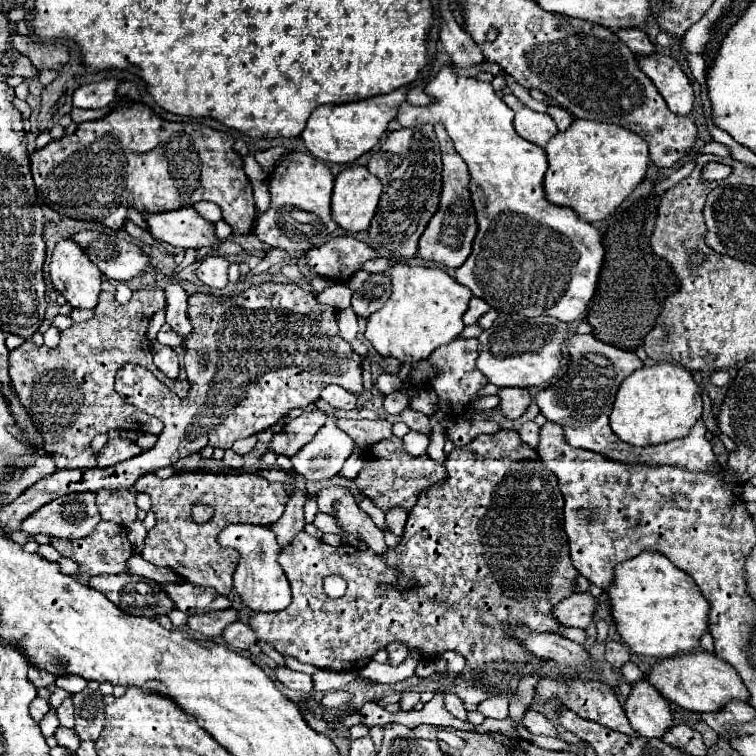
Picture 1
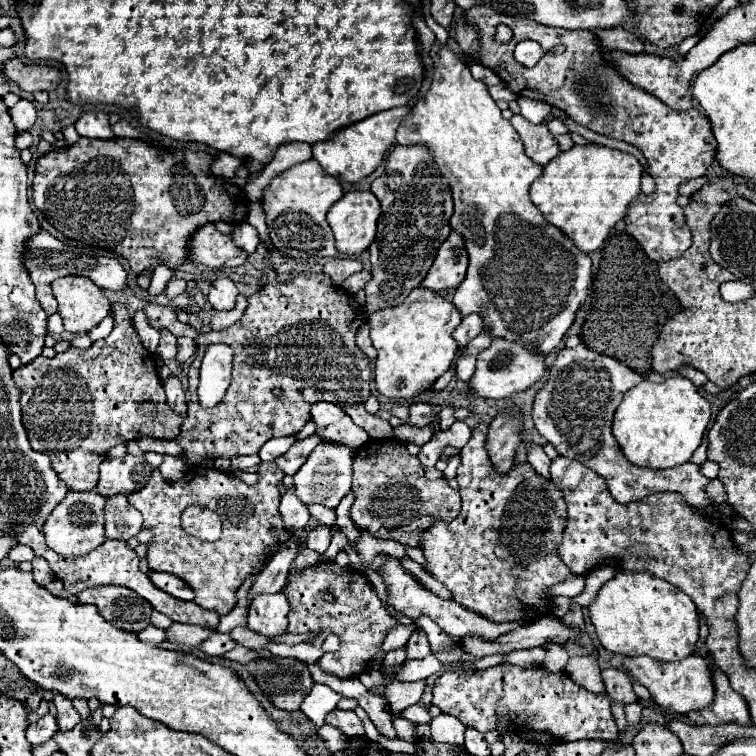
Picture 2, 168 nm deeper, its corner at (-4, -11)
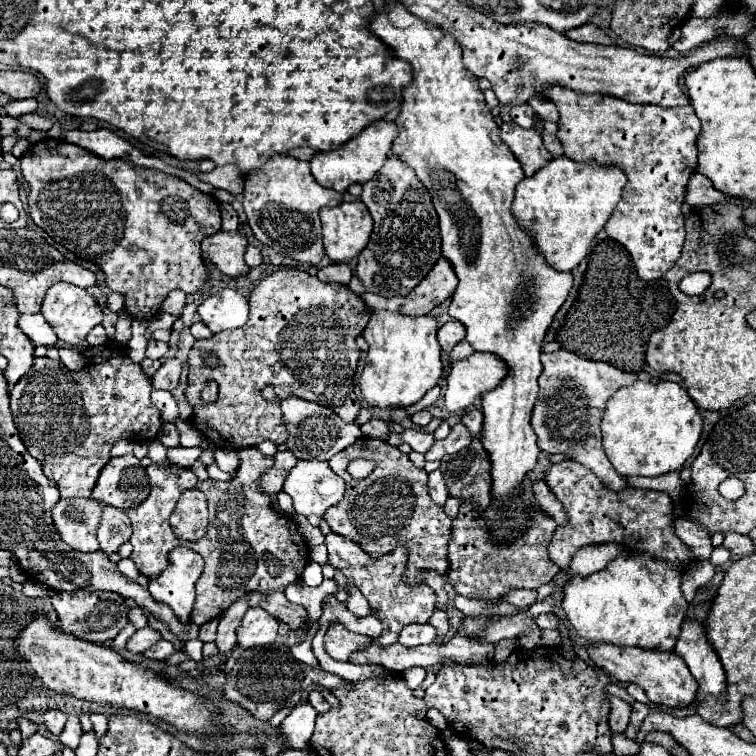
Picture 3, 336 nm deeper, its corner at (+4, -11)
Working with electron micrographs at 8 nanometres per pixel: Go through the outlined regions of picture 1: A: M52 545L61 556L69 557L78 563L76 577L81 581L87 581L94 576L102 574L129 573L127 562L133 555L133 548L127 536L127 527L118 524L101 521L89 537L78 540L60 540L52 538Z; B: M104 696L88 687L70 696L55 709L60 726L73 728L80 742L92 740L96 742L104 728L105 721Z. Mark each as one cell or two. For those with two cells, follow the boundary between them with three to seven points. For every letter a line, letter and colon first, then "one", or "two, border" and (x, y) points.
A: one
B: two, border (73, 696), (74, 712), (73, 728)

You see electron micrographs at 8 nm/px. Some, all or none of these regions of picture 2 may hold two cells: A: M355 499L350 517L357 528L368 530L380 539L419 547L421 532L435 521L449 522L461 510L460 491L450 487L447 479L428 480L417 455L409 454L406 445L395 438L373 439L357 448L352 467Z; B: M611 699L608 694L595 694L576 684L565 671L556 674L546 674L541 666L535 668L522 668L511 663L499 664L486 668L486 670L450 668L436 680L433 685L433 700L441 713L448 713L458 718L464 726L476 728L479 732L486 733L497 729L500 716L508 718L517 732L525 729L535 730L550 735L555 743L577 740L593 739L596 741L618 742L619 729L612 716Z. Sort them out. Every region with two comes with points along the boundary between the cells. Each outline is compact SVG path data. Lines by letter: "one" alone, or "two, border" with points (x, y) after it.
A: one
B: one

